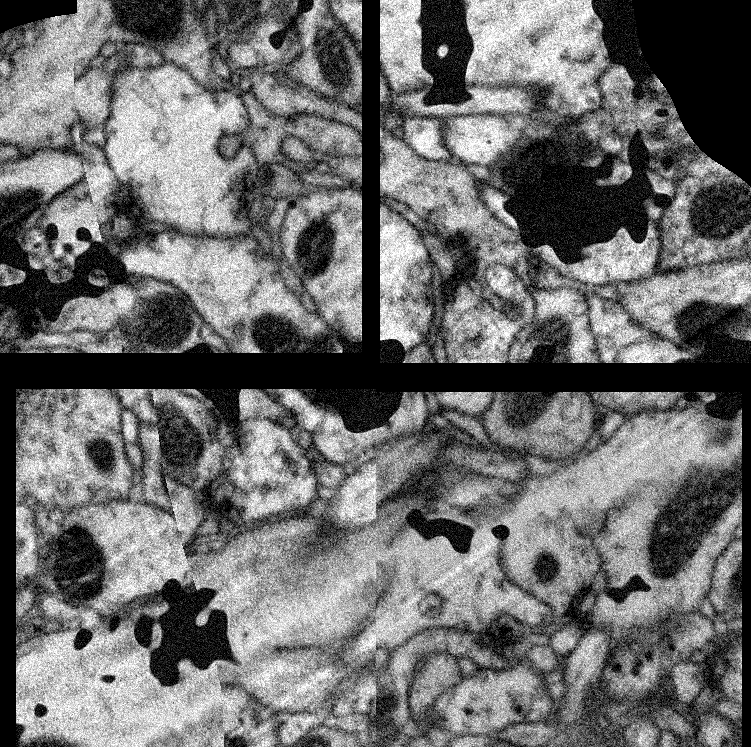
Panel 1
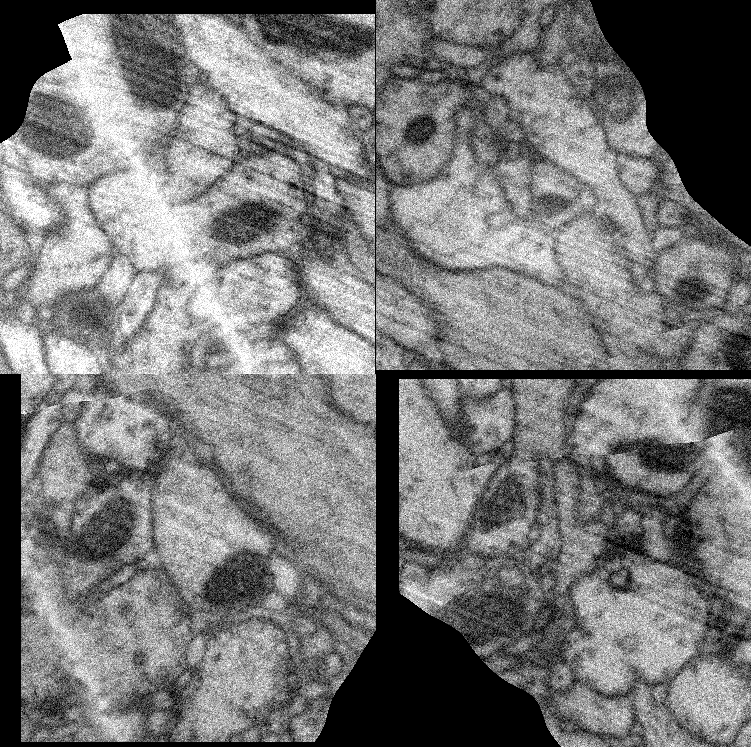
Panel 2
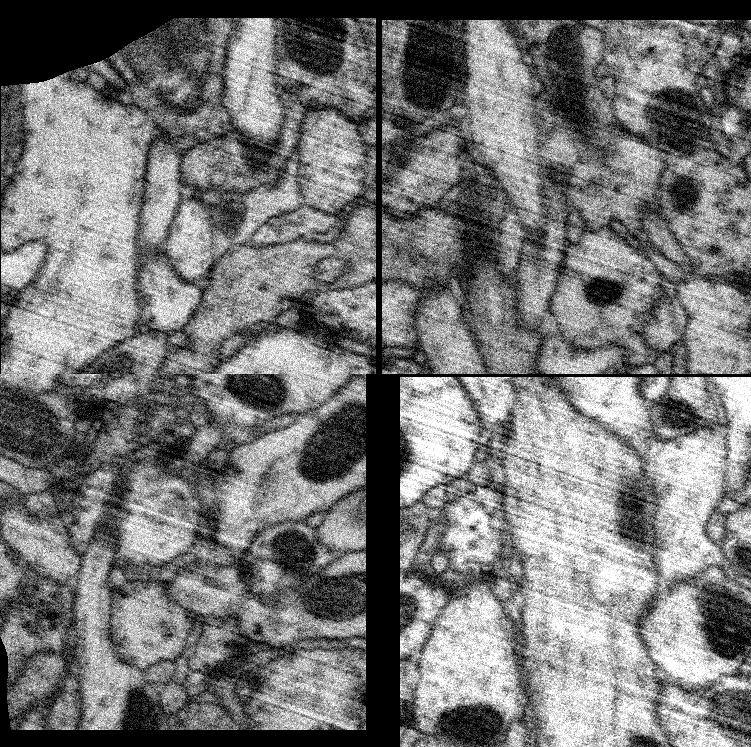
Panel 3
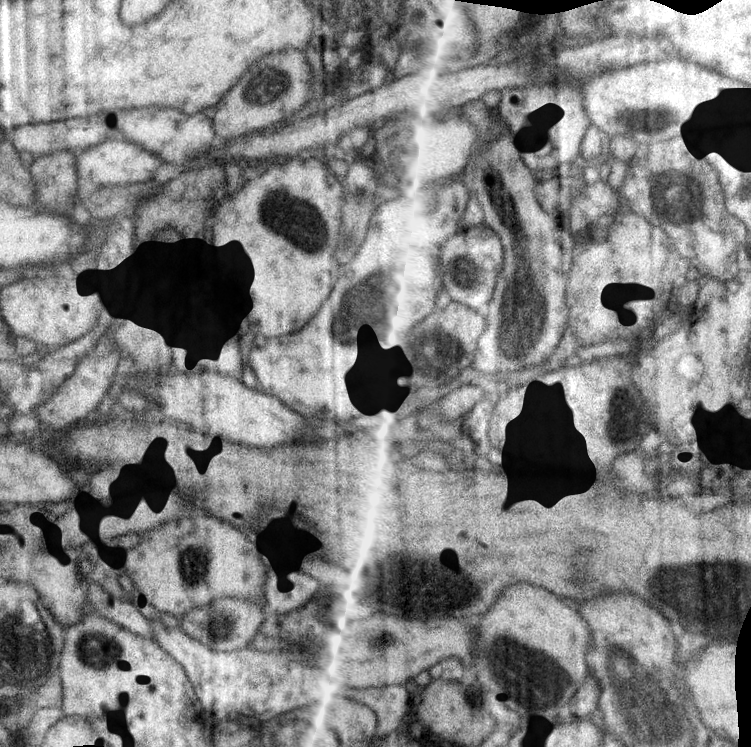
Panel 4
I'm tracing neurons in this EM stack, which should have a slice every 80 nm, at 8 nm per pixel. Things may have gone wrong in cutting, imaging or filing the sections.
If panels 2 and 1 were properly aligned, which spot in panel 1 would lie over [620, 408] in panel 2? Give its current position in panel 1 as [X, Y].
[392, 253]

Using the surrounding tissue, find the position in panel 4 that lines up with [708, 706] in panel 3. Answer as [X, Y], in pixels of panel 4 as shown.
[623, 655]

